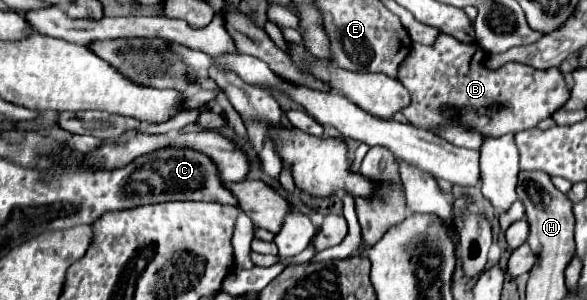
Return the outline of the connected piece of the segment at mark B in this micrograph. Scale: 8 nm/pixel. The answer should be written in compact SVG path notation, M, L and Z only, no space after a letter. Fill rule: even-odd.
M439 35L437 43L433 45L415 43L411 55L403 61L403 67L399 67L399 81L411 93L411 105L403 109L403 115L415 127L429 129L433 125L461 121L467 123L471 129L479 131L481 135L491 135L491 137L501 137L505 133L519 133L523 129L531 129L541 119L551 117L571 97L571 91L559 67L549 67L545 71L539 71L523 63L507 63L497 71L489 71L483 67L483 49L479 49L477 43L465 45L449 35Z

